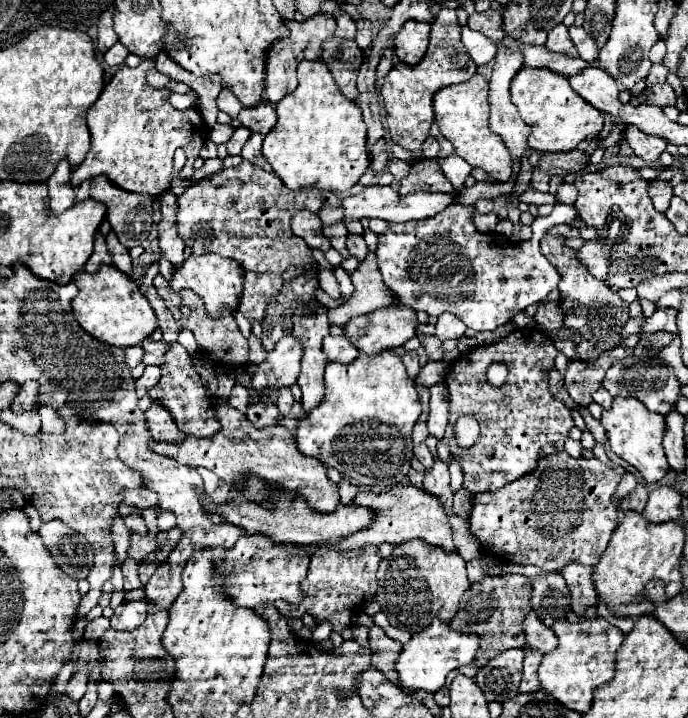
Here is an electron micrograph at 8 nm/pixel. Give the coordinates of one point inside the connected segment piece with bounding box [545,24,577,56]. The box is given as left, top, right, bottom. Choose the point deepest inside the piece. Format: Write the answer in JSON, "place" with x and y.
{"place":[558,41]}

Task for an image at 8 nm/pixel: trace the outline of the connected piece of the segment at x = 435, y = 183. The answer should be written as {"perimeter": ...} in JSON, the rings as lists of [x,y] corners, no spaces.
{"perimeter":[[[421,160],[411,164],[411,172],[401,180],[399,194],[411,194],[415,190],[425,192],[449,192],[451,182],[441,172],[441,166],[433,160]]]}

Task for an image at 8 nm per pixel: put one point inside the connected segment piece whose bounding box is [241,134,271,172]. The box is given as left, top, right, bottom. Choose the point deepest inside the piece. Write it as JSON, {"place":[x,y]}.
{"place":[251,152]}

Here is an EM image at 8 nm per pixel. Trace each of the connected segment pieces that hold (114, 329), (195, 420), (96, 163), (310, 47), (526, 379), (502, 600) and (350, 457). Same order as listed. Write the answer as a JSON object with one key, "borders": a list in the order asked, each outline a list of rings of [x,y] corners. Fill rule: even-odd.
{"borders":[[[[101,266],[97,274],[81,270],[73,276],[73,282],[79,288],[79,294],[71,302],[73,316],[77,324],[93,338],[99,338],[99,342],[119,348],[137,346],[157,330],[157,318],[149,300],[139,292],[135,280],[125,276],[121,270],[115,270],[115,266]]],[[[173,342],[169,346],[161,370],[163,370],[163,374],[161,374],[159,386],[165,392],[165,398],[161,400],[161,404],[171,412],[179,430],[189,436],[197,436],[197,438],[207,438],[207,436],[213,436],[217,430],[221,430],[221,424],[215,420],[213,400],[207,398],[203,382],[195,370],[195,366],[189,360],[189,352],[179,342]]],[[[143,60],[137,68],[121,66],[99,100],[89,108],[87,124],[91,130],[91,150],[71,172],[71,184],[75,188],[95,176],[107,176],[109,182],[127,192],[159,196],[171,188],[173,154],[177,148],[185,150],[187,156],[181,176],[189,178],[193,174],[193,162],[209,136],[207,126],[195,108],[183,112],[175,110],[169,104],[169,90],[155,90],[145,82],[145,74],[153,66],[153,60]]],[[[315,14],[313,18],[305,20],[305,22],[289,22],[289,30],[291,36],[277,42],[271,50],[269,50],[269,58],[267,58],[267,86],[265,86],[265,98],[271,104],[277,104],[283,96],[287,96],[289,92],[293,92],[297,88],[297,64],[301,60],[317,60],[321,58],[321,46],[327,38],[333,36],[335,32],[335,18],[323,16],[323,14]]],[[[517,328],[501,342],[489,346],[477,346],[449,368],[445,384],[449,390],[449,424],[445,430],[445,444],[457,458],[463,476],[465,490],[471,494],[493,492],[501,486],[531,474],[537,460],[563,450],[563,442],[569,430],[575,426],[571,410],[549,392],[549,370],[553,370],[557,348],[553,340],[539,328]],[[491,362],[503,362],[509,368],[509,376],[503,386],[491,386],[487,382],[487,368]],[[471,414],[481,426],[479,440],[463,450],[453,438],[453,426],[459,416]]],[[[507,574],[507,576],[487,576],[467,590],[463,594],[463,602],[459,602],[459,612],[455,618],[449,622],[453,630],[461,630],[461,634],[479,634],[479,654],[475,656],[475,666],[481,668],[487,664],[491,658],[501,654],[503,650],[509,648],[523,648],[523,620],[531,612],[529,606],[529,594],[531,586],[527,578],[519,574]]],[[[385,350],[375,356],[359,354],[351,364],[329,362],[325,366],[325,398],[301,420],[297,428],[297,448],[301,454],[319,458],[325,466],[337,468],[353,484],[389,488],[407,478],[407,468],[411,468],[413,458],[411,432],[419,420],[419,414],[421,404],[415,390],[415,380],[407,376],[405,366],[395,352]]]]}

